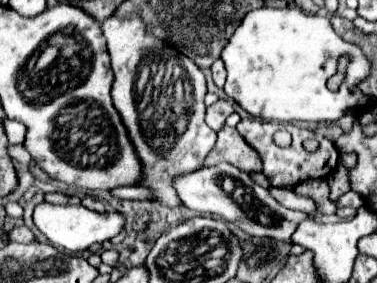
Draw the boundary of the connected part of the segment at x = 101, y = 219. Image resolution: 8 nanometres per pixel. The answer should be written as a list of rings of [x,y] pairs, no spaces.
[[[43,202],[36,206],[33,214],[34,223],[38,229],[48,237],[48,241],[64,251],[80,253],[94,243],[104,243],[116,237],[124,229],[124,215],[118,211],[112,213],[98,213],[86,209],[82,205],[52,205]]]

